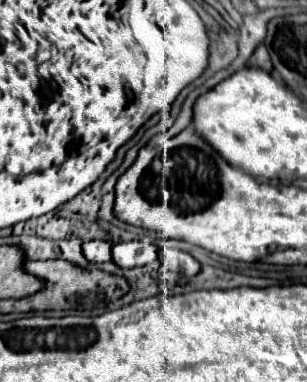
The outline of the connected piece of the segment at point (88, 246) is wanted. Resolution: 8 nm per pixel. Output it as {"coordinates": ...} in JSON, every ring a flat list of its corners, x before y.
{"coordinates":[[103,240,83,242,83,256,93,264,109,262,111,260,111,246,109,246,109,242,103,242]]}

